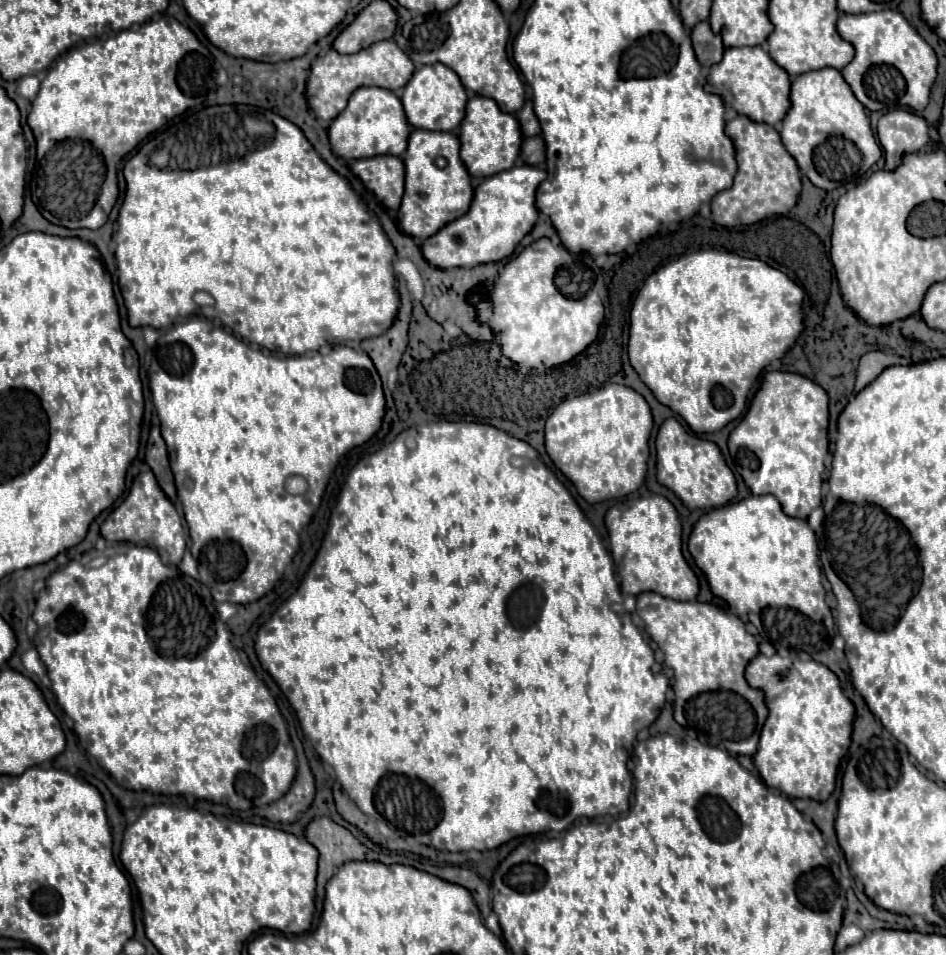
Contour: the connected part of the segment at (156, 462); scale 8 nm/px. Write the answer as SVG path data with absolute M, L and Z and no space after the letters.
M157 424L149 432L149 440L147 440L147 446L145 446L145 462L155 472L155 478L159 482L159 486L165 490L165 494L169 496L169 500L177 502L177 488L175 488L171 466L169 466L167 446L165 446L165 440L163 440Z

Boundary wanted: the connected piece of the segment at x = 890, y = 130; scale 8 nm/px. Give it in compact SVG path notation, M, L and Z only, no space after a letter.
M899 108L893 112L887 112L879 120L879 142L885 150L885 168L893 170L899 164L901 154L919 152L929 142L929 124L923 116Z

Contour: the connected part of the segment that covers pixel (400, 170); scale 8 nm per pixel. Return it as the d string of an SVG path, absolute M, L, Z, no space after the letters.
M373 156L355 160L351 170L391 210L401 206L405 192L405 164L399 156Z

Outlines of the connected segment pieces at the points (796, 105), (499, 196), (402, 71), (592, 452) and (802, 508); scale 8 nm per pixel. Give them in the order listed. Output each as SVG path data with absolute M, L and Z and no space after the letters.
M837 68L811 70L793 78L791 110L781 122L781 138L801 172L823 190L855 184L881 158L867 110Z
M519 164L481 180L481 184L475 188L475 198L469 212L421 244L427 262L437 268L471 268L485 262L499 262L511 256L515 246L533 228L539 216L535 206L535 190L539 182L545 180L545 176L547 172L543 168Z
M393 40L375 42L369 48L363 48L355 54L339 54L337 50L327 50L321 52L311 66L311 76L307 82L305 96L319 120L333 120L345 110L349 96L359 86L381 86L399 92L409 82L413 70L415 66L411 58Z
M607 384L593 394L581 394L563 400L545 424L545 448L559 470L577 486L587 502L601 502L609 498L623 498L635 492L647 474L649 436L653 430L653 414L645 398L623 384Z
M769 372L761 390L755 394L747 414L729 436L729 454L735 470L743 476L745 484L753 494L773 494L787 516L807 518L815 508L821 506L821 488L825 458L829 454L829 396L813 380L793 372Z

